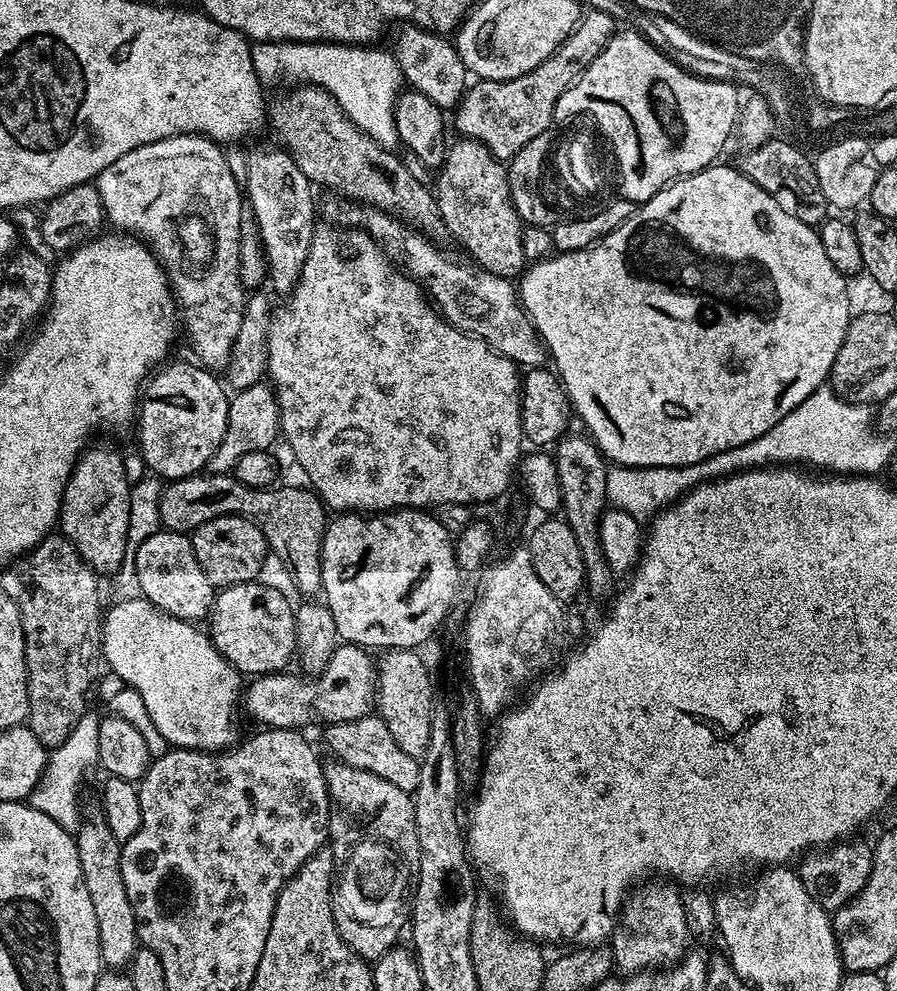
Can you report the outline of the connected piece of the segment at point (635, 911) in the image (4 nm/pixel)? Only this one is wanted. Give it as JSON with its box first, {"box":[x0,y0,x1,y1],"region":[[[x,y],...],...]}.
{"box":[610,882,690,974],"region":[[[652,882],[641,883],[620,905],[618,923],[610,937],[613,962],[624,974],[671,966],[683,957],[689,947],[690,935],[684,913],[684,902],[681,893],[676,893],[677,885],[672,882],[648,883]]]}

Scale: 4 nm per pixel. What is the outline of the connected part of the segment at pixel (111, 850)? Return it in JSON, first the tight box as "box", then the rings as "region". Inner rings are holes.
{"box":[74,811,138,970],"region":[[[99,811],[96,812],[85,815],[74,832],[78,862],[82,862],[82,878],[86,882],[86,890],[90,890],[90,902],[94,902],[94,918],[98,918],[100,959],[109,969],[124,970],[131,965],[138,949],[136,919],[126,886],[122,882],[121,841],[116,840],[111,833],[105,817]]]}

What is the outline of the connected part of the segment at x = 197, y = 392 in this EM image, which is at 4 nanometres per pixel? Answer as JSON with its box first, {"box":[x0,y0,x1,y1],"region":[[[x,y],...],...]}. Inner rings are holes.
{"box":[138,362,229,482],"region":[[[168,362],[153,371],[143,385],[142,399],[138,405],[138,425],[140,424],[140,452],[152,472],[161,476],[161,481],[171,482],[187,476],[203,473],[212,455],[224,440],[228,421],[229,393],[225,385],[215,380],[213,373],[199,363],[172,364]]]}

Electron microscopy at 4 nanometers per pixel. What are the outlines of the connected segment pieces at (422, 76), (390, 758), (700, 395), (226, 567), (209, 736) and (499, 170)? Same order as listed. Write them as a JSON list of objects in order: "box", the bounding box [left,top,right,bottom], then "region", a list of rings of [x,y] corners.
[{"box":[392,24,468,109],"region":[[[413,24],[403,25],[397,31],[399,32],[394,40],[392,53],[403,72],[405,83],[440,109],[455,109],[468,88],[468,71],[455,45],[443,35],[428,32]]]},{"box":[326,714,421,793],"region":[[[369,714],[358,720],[329,724],[326,731],[328,731],[328,748],[335,759],[359,770],[370,771],[373,776],[378,775],[379,778],[394,783],[399,790],[415,793],[420,782],[421,761],[415,756],[406,754],[406,750],[402,750],[402,746],[394,742],[394,734],[390,734],[386,722],[380,719],[379,715]]]},{"box":[518,162,853,468],"region":[[[723,162],[710,164],[701,172],[695,172],[693,176],[681,176],[680,179],[673,180],[671,184],[667,184],[665,188],[662,188],[658,194],[650,197],[645,204],[639,205],[626,223],[615,228],[610,234],[603,236],[592,247],[583,248],[577,252],[553,254],[546,260],[535,261],[518,280],[520,302],[524,306],[524,311],[532,320],[532,324],[536,327],[540,339],[544,341],[547,355],[550,360],[556,363],[554,371],[564,383],[564,389],[568,395],[568,401],[572,404],[573,413],[578,417],[578,420],[581,420],[588,427],[586,429],[587,435],[592,443],[596,445],[596,449],[604,455],[605,461],[622,468],[681,468],[691,464],[700,464],[703,460],[708,460],[711,456],[717,456],[720,452],[737,448],[746,442],[754,442],[754,438],[762,438],[762,434],[766,434],[766,430],[770,430],[770,426],[782,422],[782,418],[786,418],[786,414],[790,414],[790,410],[794,410],[794,406],[798,406],[803,400],[810,398],[810,394],[814,394],[814,390],[821,388],[832,375],[834,358],[838,358],[838,350],[848,333],[848,322],[853,317],[847,302],[847,286],[847,279],[837,270],[834,262],[830,262],[826,250],[822,250],[819,231],[813,225],[794,218],[794,214],[786,214],[786,210],[782,210],[782,206],[778,206],[778,202],[774,202],[772,195],[766,190],[762,190],[762,186],[755,184],[749,176],[740,171],[739,167],[732,165],[731,168],[730,165],[723,164]]]},{"box":[191,514,268,588],"region":[[[233,514],[211,519],[191,533],[195,557],[200,569],[217,588],[253,583],[262,570],[262,562],[268,558],[268,541],[264,532],[249,517]]]},{"box":[102,598,242,752],"region":[[[143,598],[120,600],[112,609],[107,609],[102,620],[102,656],[121,676],[127,687],[142,694],[154,726],[168,740],[172,748],[189,748],[199,752],[223,752],[241,739],[240,724],[236,721],[236,707],[242,704],[241,673],[233,668],[212,644],[207,631],[199,632],[195,623],[179,620],[155,608],[150,601]]]},{"box":[434,138,526,277],"region":[[[460,138],[457,141],[447,149],[434,180],[434,195],[447,235],[452,235],[472,255],[469,257],[490,274],[519,277],[526,268],[522,254],[525,225],[512,201],[505,161],[475,140]]]}]

